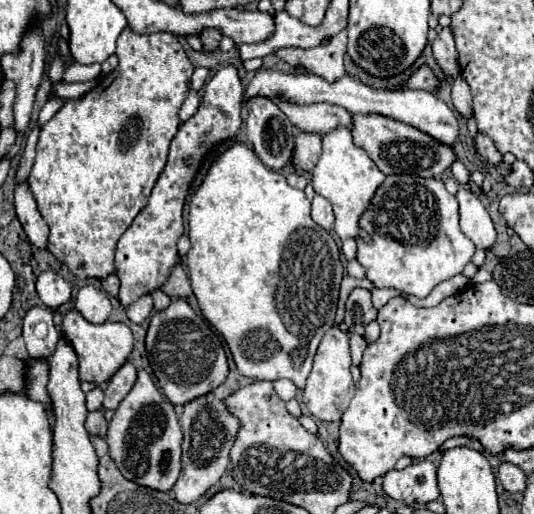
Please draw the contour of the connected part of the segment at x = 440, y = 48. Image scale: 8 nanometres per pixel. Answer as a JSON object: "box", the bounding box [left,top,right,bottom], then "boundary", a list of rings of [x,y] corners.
{"box":[432,28,460,78],"boundary":[[[450,28],[440,30],[440,34],[432,42],[432,50],[434,50],[434,58],[438,66],[442,68],[442,72],[450,78],[456,78],[460,72],[460,66],[458,66],[458,52],[456,52],[454,36]]]}

